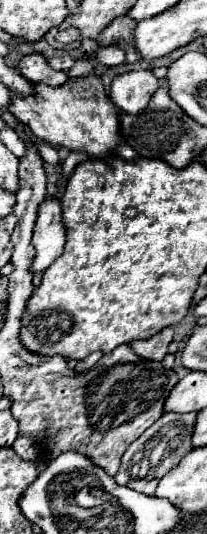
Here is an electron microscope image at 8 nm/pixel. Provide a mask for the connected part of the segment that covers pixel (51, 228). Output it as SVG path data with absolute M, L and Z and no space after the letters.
M47 196L39 206L39 216L33 228L35 258L31 262L31 272L45 272L55 258L61 256L65 246L65 226L61 222L61 204Z

